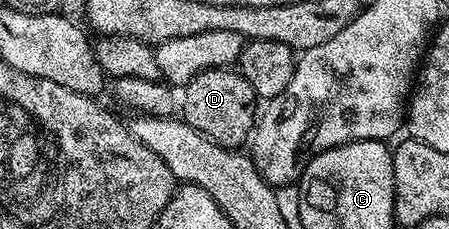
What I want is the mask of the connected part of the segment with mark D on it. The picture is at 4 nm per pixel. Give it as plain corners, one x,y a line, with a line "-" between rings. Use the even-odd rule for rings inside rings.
235,69
207,70
182,87
183,121
222,148
240,150
243,142
245,145
251,139
257,117
258,99
254,88
250,88
244,75

